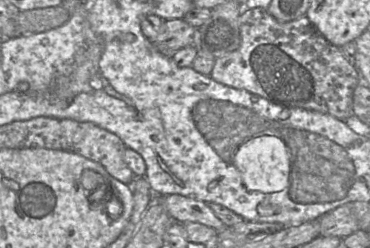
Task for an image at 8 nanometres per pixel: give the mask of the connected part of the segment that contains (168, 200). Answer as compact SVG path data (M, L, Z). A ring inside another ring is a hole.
M171 194L162 197L162 204L172 219L181 224L197 222L212 227L217 232L221 232L227 227L203 201Z

